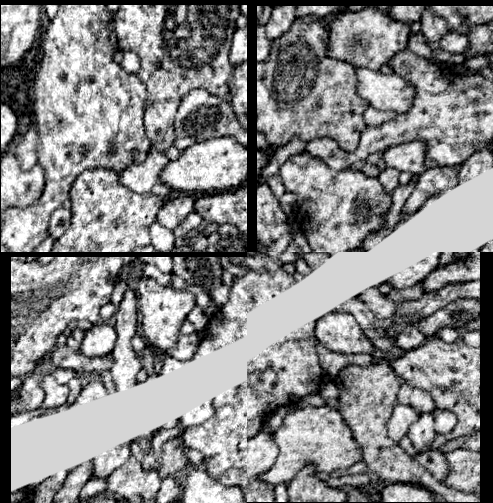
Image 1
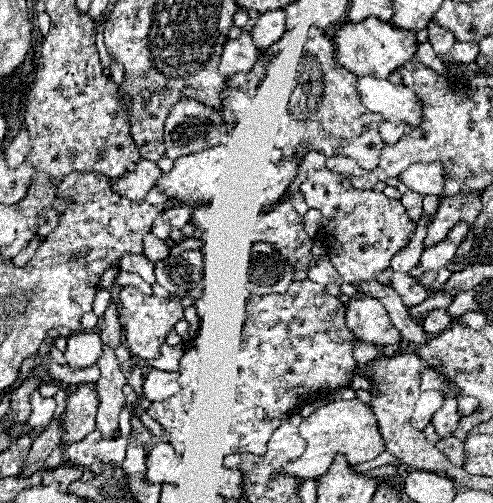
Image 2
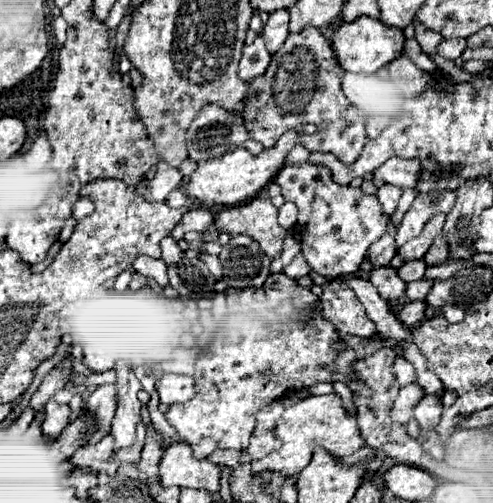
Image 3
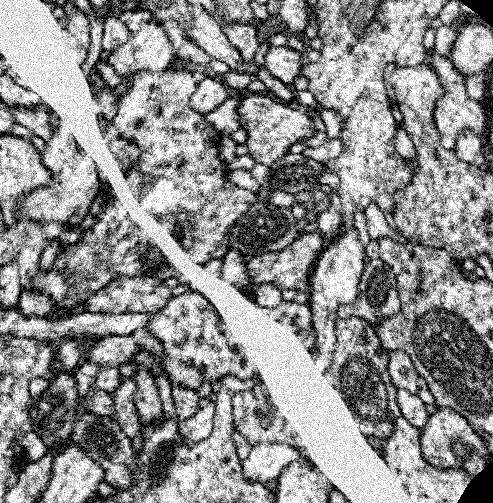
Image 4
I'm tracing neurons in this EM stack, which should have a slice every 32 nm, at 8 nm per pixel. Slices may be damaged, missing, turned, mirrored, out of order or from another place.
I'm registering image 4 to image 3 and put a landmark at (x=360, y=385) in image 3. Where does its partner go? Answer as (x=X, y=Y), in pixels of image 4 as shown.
(x=59, y=258)

